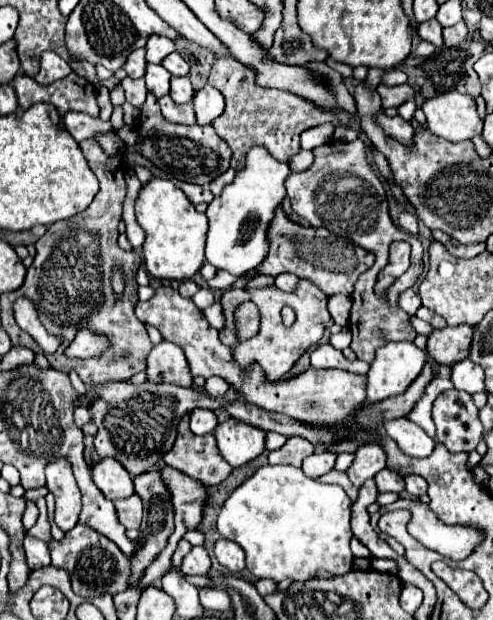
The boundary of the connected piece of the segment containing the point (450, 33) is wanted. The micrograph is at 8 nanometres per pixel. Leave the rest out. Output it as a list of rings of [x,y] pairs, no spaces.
[[[465,21],[453,25],[453,27],[445,27],[443,29],[443,41],[445,41],[445,47],[459,47],[467,37],[467,27],[465,27]]]

